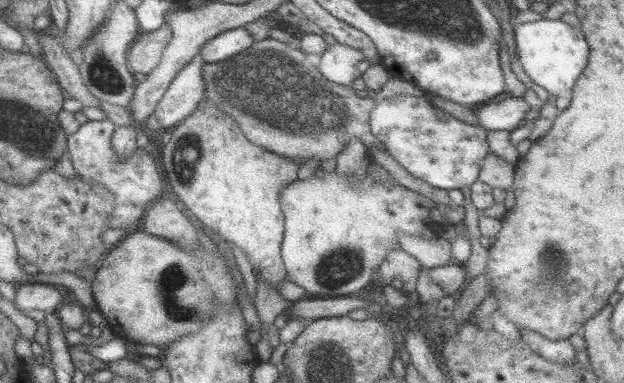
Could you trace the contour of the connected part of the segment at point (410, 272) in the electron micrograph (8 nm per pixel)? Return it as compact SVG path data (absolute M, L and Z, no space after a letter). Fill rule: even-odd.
M392 248L381 261L376 278L382 285L388 285L398 277L403 283L403 290L409 293L416 289L420 268L421 263L416 258L400 248Z

